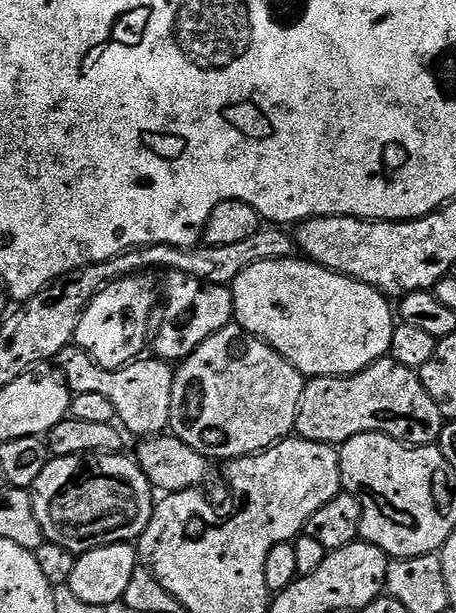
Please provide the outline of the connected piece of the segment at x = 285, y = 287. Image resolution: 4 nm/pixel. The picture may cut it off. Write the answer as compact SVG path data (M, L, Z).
M303 257L255 263L240 273L230 286L238 326L255 339L269 343L308 379L343 379L346 375L356 375L392 350L393 304L391 307L388 304L391 302L376 288L319 267Z

